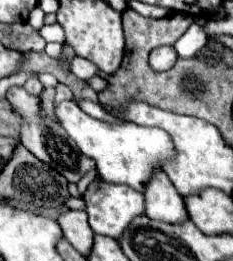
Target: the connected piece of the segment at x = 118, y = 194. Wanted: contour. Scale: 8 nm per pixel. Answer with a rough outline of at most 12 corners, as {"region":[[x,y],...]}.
{"region":[[89,184],[83,200],[91,230],[115,240],[145,198],[129,186]]}

